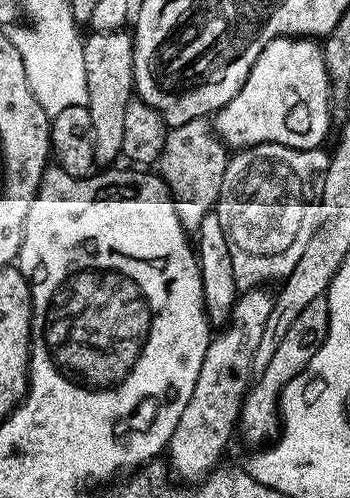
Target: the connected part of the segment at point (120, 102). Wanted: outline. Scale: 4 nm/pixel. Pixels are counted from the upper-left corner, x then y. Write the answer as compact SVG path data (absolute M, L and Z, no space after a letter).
M127 31L92 32L84 40L82 59L86 61L84 85L88 91L87 110L94 138L94 158L100 166L112 166L122 156L122 133L126 106L134 99L132 83L132 36Z

